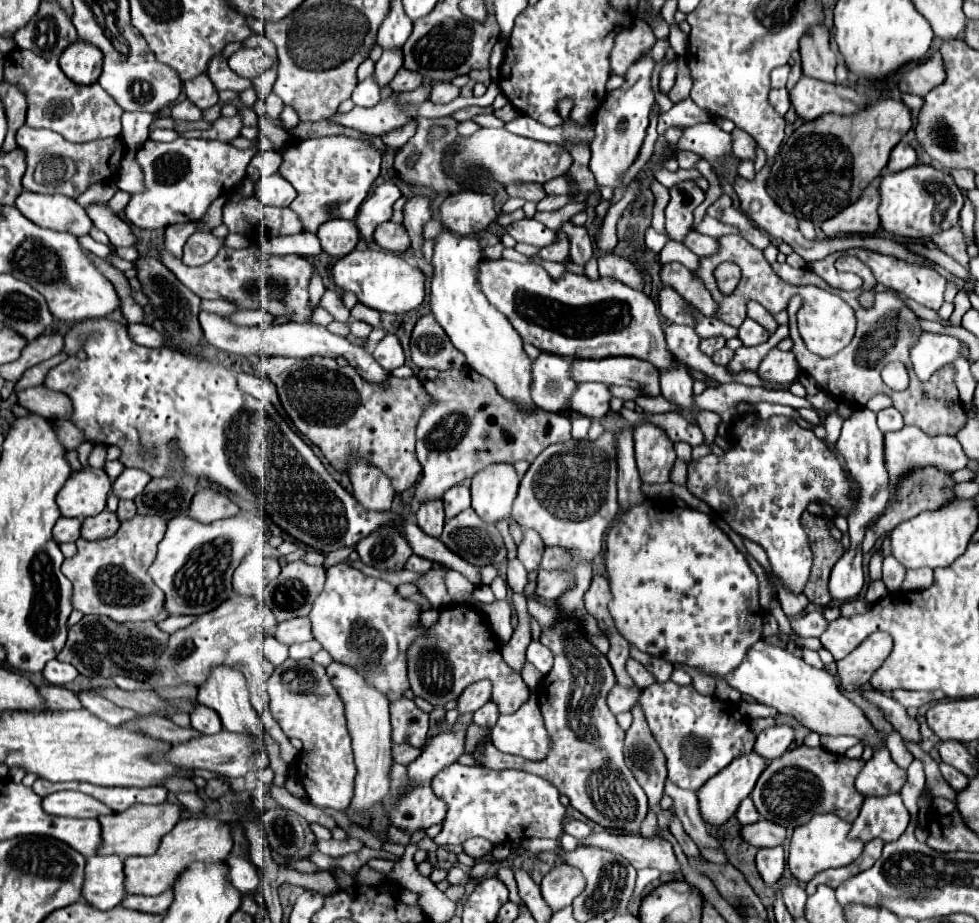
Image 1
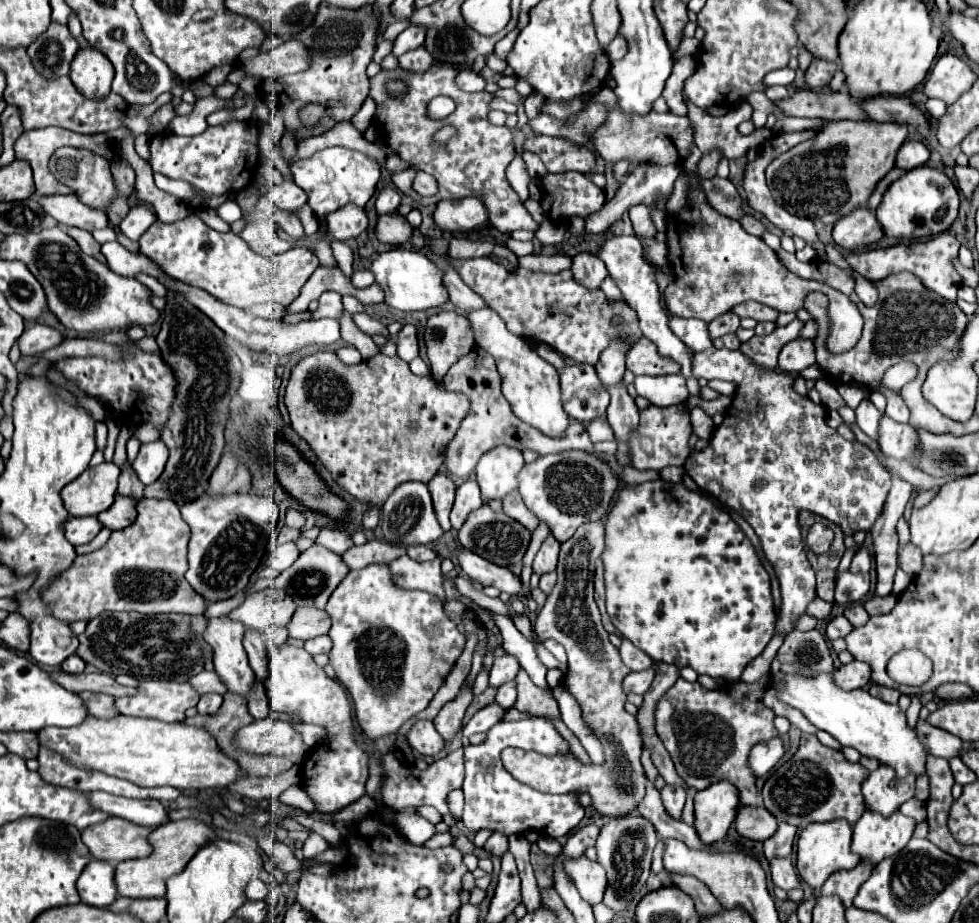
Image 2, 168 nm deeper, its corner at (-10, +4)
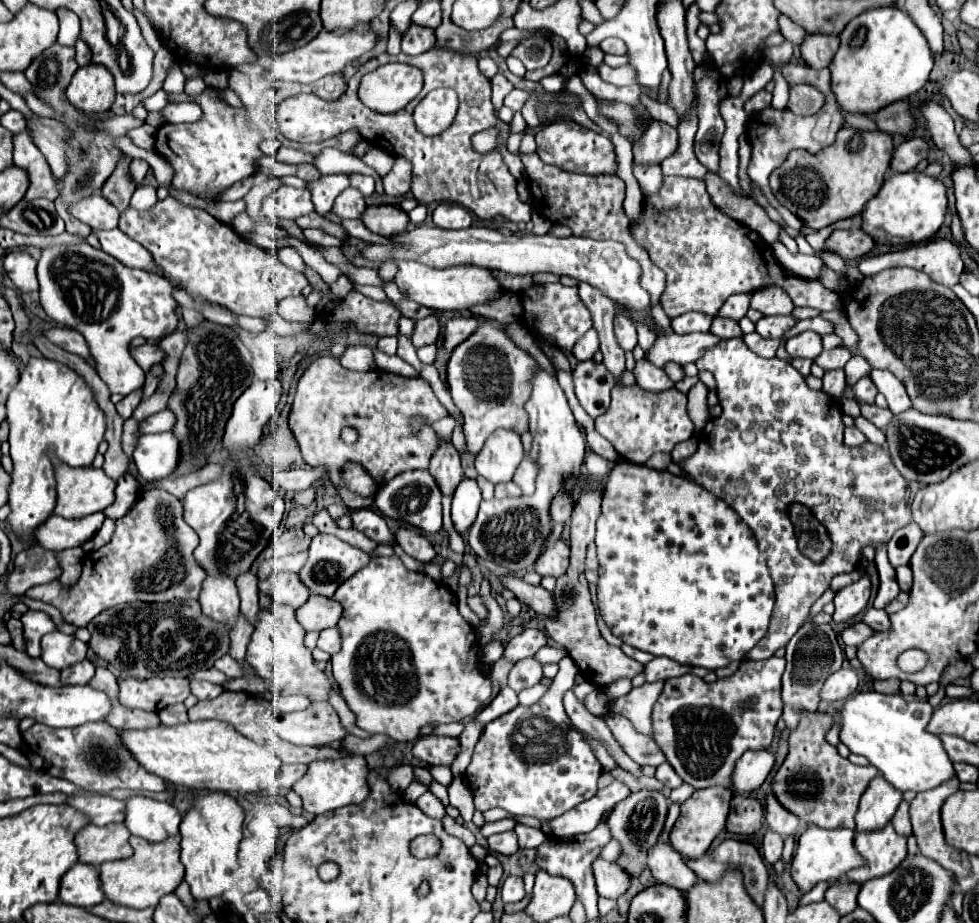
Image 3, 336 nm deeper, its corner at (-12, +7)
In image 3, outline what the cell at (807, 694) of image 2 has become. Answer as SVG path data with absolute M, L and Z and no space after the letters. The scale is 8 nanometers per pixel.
M859 692L849 696L837 710L841 742L859 756L865 756L901 792L925 792L949 780L955 770L943 750L939 736L927 732L933 708L927 702L909 702L901 696Z

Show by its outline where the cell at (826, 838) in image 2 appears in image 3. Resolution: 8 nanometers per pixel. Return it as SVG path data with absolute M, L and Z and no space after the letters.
M809 826L797 840L797 850L791 862L791 876L797 882L797 886L803 892L809 892L817 882L833 882L845 876L851 868L857 868L863 864L861 856L857 856L853 848L853 830L847 828L835 828L835 830L825 830L819 826Z

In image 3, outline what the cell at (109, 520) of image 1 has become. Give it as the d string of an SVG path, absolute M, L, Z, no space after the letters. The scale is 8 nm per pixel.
M131 474L125 476L125 480L119 480L117 488L115 488L115 502L111 506L107 506L103 510L103 514L107 518L111 518L111 520L123 518L133 508L133 504L137 502L139 492L141 492L139 488L141 488L141 484Z

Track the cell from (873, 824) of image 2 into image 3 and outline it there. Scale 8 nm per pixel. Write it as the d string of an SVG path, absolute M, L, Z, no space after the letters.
M885 824L879 830L855 832L855 848L865 858L865 866L853 868L847 878L863 884L873 876L891 872L907 856L907 838L897 834L893 824Z

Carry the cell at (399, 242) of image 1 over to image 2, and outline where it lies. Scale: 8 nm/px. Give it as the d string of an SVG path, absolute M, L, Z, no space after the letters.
M391 213L391 215L379 217L377 227L375 227L375 235L381 243L405 245L413 235L413 227L409 225L409 221L403 215Z

